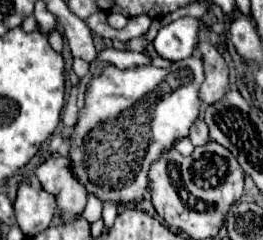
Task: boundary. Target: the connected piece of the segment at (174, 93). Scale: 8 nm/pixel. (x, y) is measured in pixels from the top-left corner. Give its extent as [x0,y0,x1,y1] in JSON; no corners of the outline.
[69,53,203,207]

